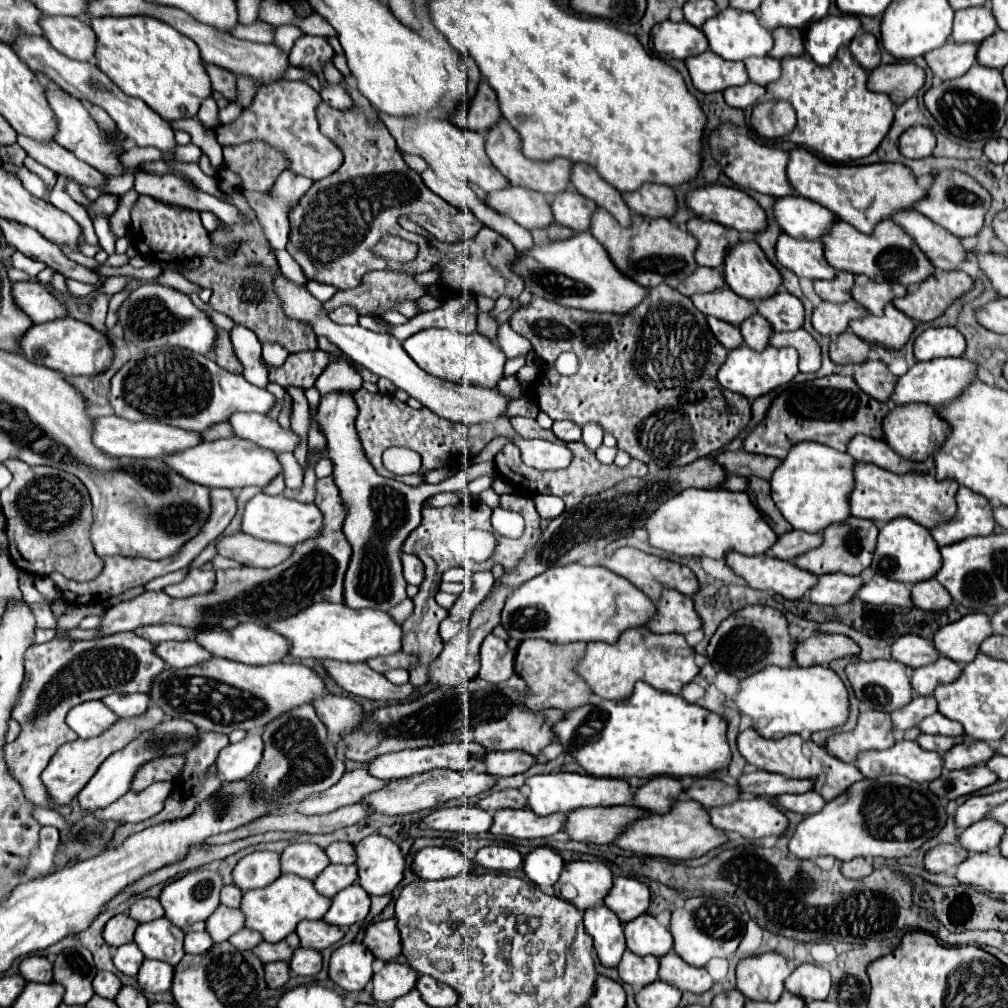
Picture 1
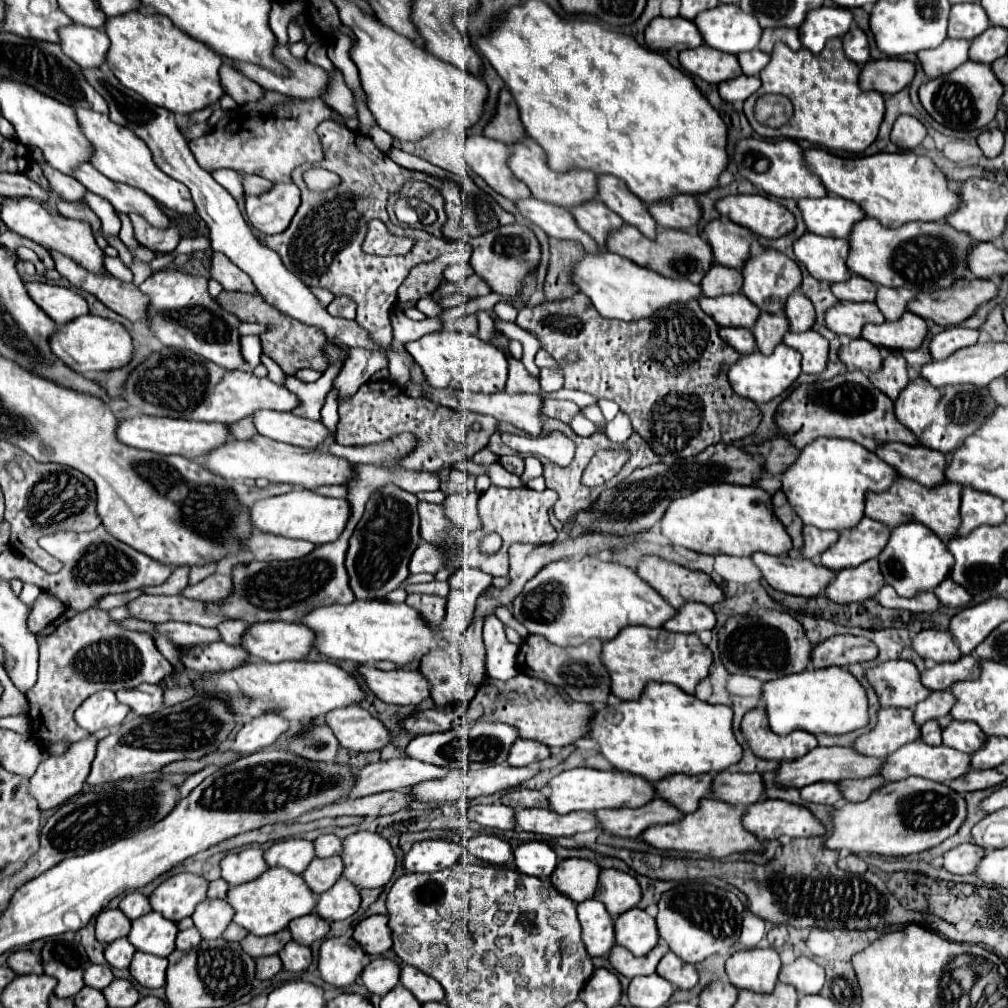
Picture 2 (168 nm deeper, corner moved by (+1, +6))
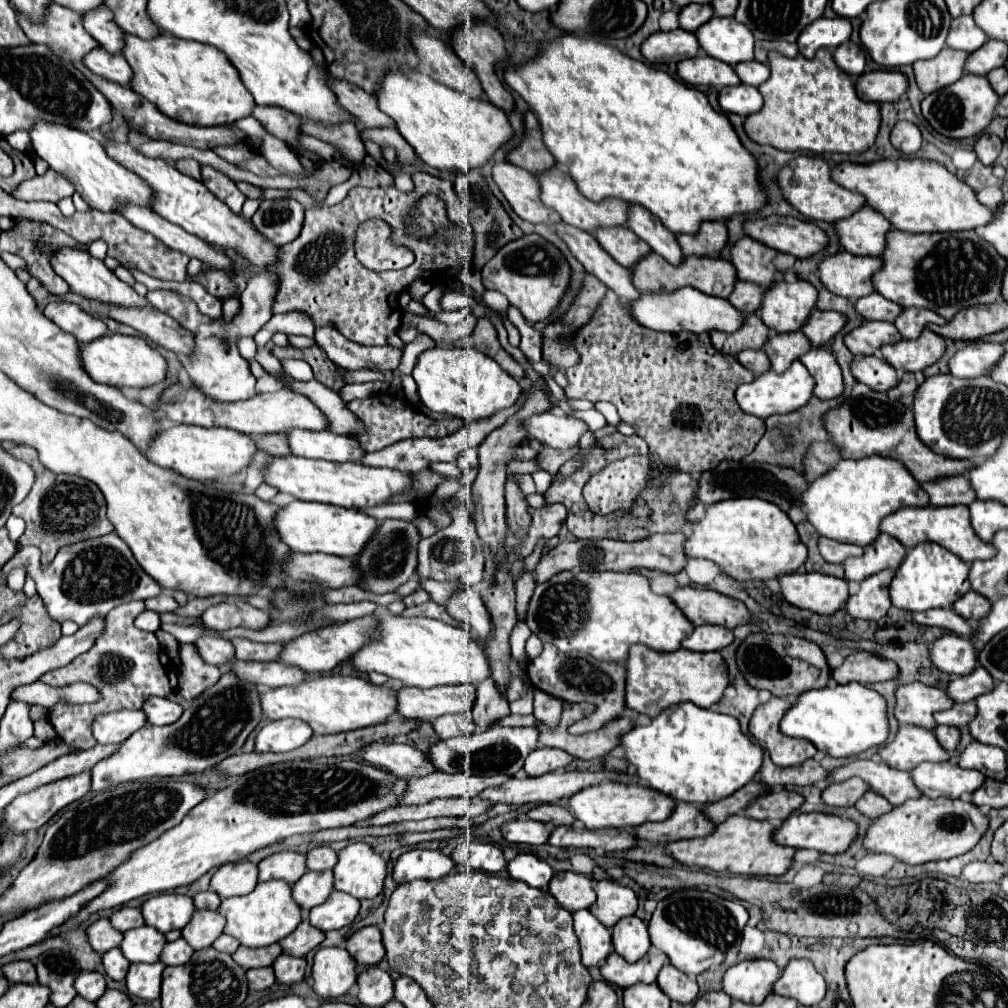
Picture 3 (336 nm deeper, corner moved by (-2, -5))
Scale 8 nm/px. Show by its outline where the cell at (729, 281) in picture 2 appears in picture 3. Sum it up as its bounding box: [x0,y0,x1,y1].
[728,281,762,313]

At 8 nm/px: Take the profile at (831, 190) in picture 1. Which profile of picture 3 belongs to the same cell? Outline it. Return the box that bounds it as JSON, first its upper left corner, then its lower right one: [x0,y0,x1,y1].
[832,159,992,233]

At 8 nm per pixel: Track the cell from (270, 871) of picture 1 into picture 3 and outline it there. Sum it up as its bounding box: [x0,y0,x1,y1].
[210,861,258,899]

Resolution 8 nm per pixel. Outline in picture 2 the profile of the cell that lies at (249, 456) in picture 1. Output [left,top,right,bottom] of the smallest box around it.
[207,436,355,490]

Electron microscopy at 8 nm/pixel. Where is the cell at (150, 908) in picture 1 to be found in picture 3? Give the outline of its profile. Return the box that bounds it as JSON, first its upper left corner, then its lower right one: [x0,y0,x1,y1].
[110,907,144,931]

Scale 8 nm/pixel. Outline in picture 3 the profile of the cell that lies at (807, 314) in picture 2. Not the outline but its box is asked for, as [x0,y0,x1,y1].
[802,309,846,347]

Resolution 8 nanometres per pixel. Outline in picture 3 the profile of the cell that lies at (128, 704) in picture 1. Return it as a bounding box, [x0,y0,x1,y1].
[142,697,182,725]

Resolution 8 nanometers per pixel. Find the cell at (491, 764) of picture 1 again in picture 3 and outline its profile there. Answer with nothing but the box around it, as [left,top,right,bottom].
[524,747,572,777]

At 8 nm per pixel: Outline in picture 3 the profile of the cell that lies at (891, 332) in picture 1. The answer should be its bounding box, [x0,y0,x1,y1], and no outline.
[880,329,944,373]

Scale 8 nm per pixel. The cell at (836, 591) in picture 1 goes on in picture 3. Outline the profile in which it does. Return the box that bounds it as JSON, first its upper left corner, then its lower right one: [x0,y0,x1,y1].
[844,569,894,621]

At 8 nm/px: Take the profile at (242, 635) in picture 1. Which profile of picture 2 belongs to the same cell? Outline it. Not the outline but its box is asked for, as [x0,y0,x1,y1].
[241,622,315,662]

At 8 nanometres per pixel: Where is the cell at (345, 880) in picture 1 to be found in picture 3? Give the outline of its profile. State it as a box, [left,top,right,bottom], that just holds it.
[292,871,334,911]

